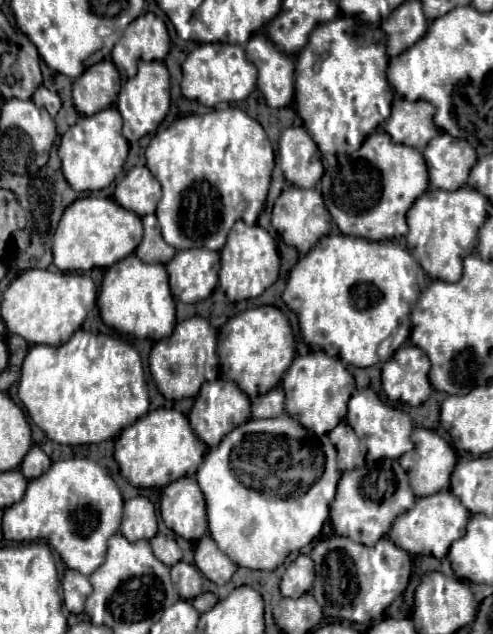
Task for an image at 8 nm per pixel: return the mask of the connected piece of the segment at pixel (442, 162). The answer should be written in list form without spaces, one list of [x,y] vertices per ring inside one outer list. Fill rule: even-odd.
[[[448,133],[434,137],[422,153],[430,167],[430,185],[444,191],[456,191],[462,187],[476,163],[476,151],[472,145],[464,139],[454,139]]]

